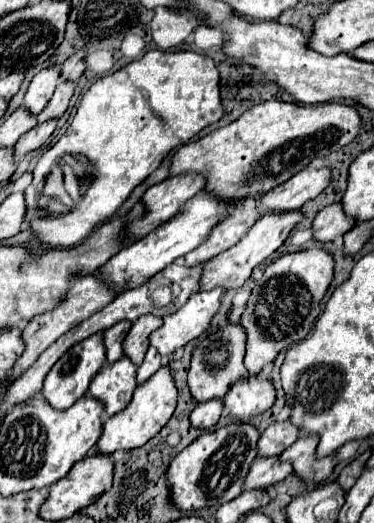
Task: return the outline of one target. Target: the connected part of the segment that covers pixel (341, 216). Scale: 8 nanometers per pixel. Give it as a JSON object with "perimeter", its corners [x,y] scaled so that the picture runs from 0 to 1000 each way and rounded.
{"perimeter":[[[890,388],[864,396],[842,423],[837,423],[837,453],[848,461],[890,461],[901,449],[922,449],[949,430],[949,419],[939,419],[912,388]]]}

